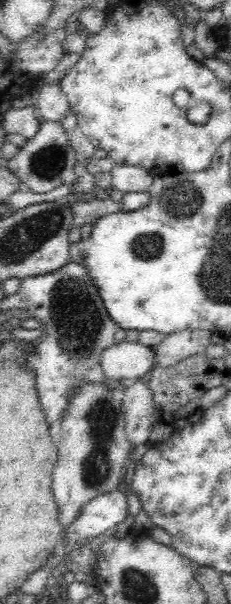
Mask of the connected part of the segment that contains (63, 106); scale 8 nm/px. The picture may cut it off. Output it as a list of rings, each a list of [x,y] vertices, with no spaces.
[[[58,82],[48,83],[38,89],[40,92],[35,108],[39,117],[44,121],[64,121],[69,112],[69,102]]]

